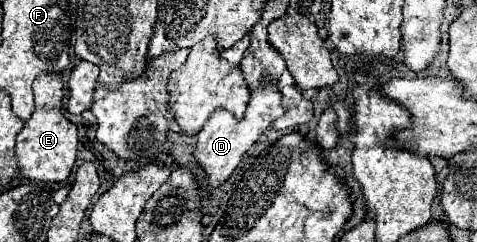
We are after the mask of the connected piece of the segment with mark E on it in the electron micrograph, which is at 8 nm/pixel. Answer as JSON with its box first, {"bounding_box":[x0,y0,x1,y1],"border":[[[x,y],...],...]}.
{"bounding_box":[16,72,78,182],"border":[[[50,72],[40,74],[34,80],[32,88],[34,88],[36,108],[32,116],[26,120],[24,130],[16,138],[16,158],[20,174],[34,182],[64,182],[70,176],[72,166],[76,162],[78,130],[62,114],[62,98],[64,98],[62,74],[50,74]]]}

